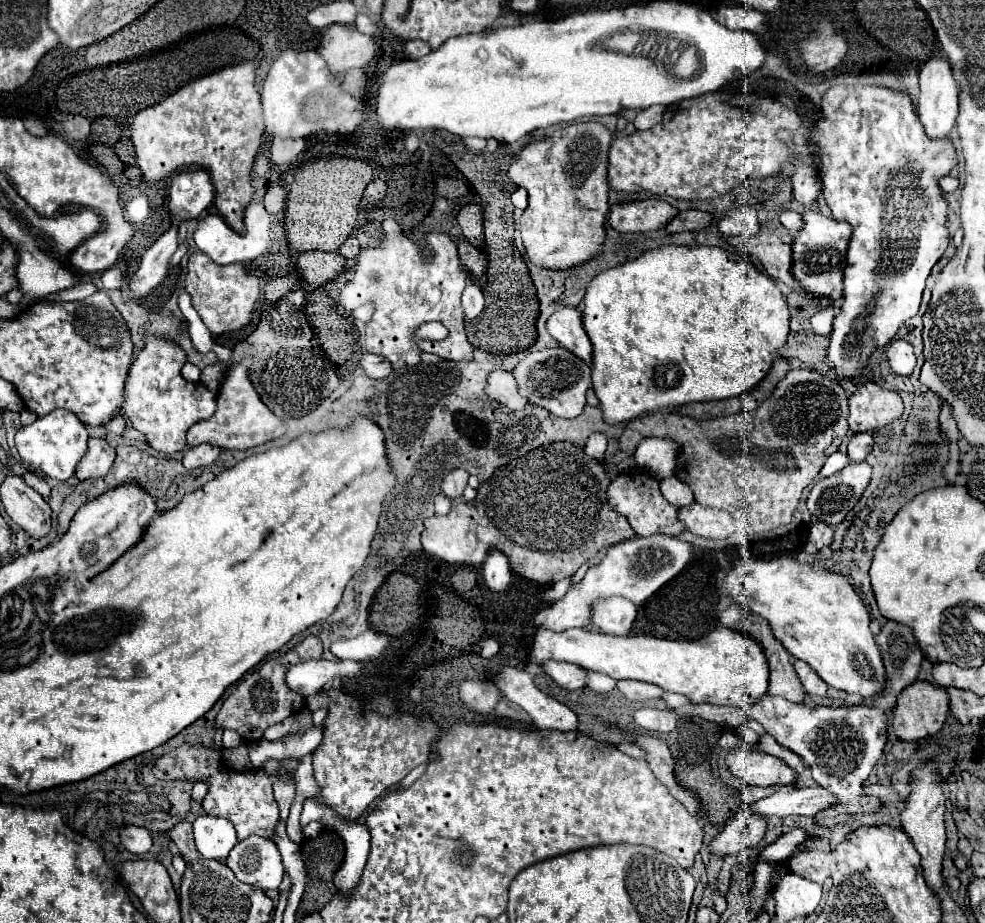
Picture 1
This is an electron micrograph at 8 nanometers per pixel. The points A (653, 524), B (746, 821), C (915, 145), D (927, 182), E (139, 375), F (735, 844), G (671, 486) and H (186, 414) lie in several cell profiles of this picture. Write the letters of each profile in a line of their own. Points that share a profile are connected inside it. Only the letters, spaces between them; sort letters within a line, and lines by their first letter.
A
B F
C D
E H
G

